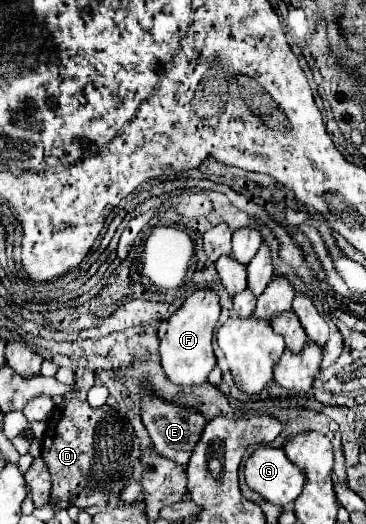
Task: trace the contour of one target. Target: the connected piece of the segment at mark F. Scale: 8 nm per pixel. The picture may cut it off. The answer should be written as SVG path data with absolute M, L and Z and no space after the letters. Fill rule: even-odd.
M196 291L184 305L168 319L166 337L160 341L160 359L166 377L174 385L202 385L208 381L208 373L216 367L216 357L212 351L212 335L218 323L220 303L214 291Z

